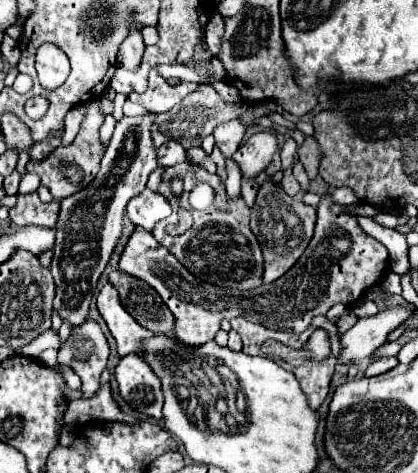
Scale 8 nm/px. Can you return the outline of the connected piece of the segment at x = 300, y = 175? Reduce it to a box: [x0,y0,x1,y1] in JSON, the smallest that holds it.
[292,162,310,191]

